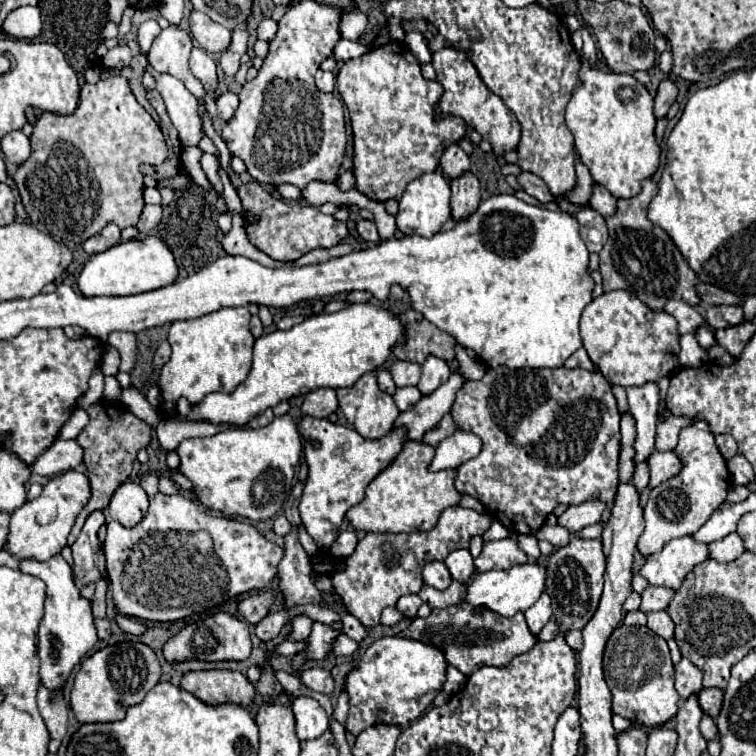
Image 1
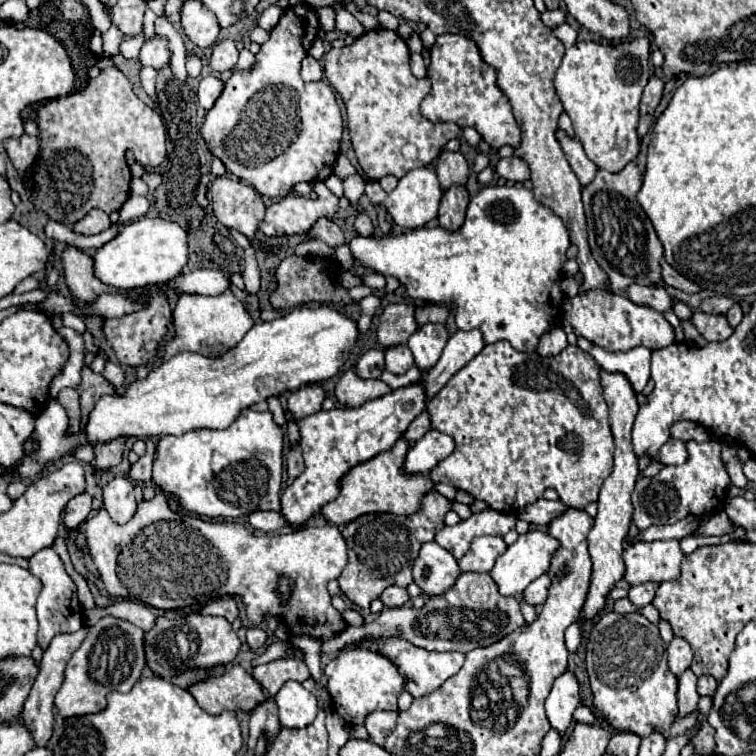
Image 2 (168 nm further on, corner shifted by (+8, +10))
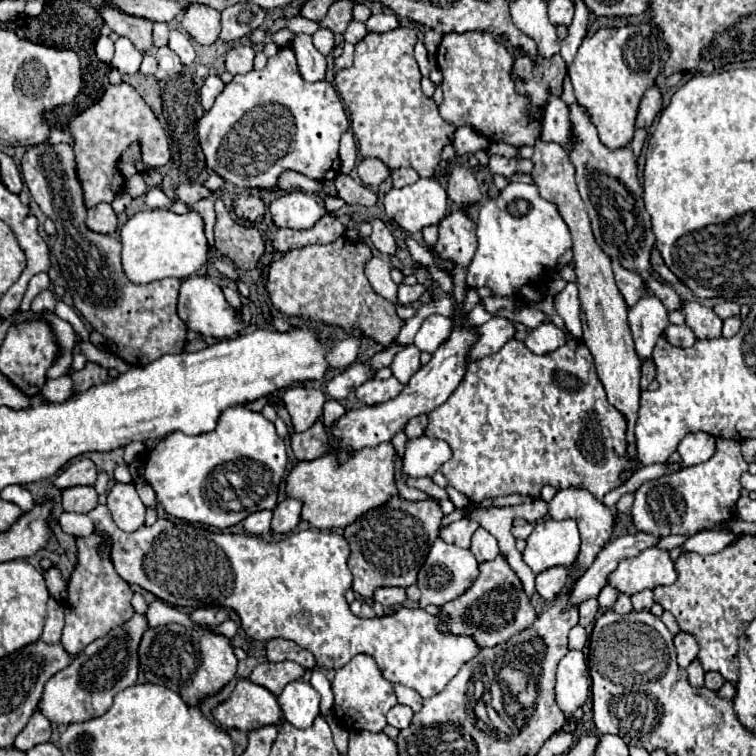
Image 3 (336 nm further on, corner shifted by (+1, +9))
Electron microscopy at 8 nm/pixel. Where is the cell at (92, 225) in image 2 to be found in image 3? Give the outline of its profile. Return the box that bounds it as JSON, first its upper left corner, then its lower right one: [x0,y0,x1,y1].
[86,202,118,234]

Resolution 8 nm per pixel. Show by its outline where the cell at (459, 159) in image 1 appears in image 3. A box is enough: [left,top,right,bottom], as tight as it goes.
[448,164,482,206]

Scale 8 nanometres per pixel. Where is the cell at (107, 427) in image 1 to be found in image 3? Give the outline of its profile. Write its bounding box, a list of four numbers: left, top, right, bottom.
[70,362,108,392]

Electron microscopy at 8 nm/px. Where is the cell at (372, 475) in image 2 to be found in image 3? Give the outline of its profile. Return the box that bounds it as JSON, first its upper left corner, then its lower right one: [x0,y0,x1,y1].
[286,442,398,528]

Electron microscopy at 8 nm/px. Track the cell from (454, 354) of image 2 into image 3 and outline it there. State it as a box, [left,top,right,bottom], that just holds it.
[468,316,516,362]

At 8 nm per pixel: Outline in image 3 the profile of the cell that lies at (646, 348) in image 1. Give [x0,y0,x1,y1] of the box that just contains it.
[664,326,696,348]

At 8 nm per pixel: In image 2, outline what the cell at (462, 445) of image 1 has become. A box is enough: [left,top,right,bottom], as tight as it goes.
[405,429,455,473]

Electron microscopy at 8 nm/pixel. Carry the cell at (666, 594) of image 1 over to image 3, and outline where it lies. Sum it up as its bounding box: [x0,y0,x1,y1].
[630,590,654,612]

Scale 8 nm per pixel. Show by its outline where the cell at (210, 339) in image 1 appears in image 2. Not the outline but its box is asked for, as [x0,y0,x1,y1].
[151,289,253,369]

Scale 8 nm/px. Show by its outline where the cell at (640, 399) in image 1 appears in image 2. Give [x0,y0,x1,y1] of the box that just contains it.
[577,337,651,393]

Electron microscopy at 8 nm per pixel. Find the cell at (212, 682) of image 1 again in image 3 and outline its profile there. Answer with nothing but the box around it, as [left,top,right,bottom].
[214,678,282,732]

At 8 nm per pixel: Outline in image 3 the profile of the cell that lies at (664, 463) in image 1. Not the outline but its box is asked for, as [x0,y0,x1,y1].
[678,432,716,466]

